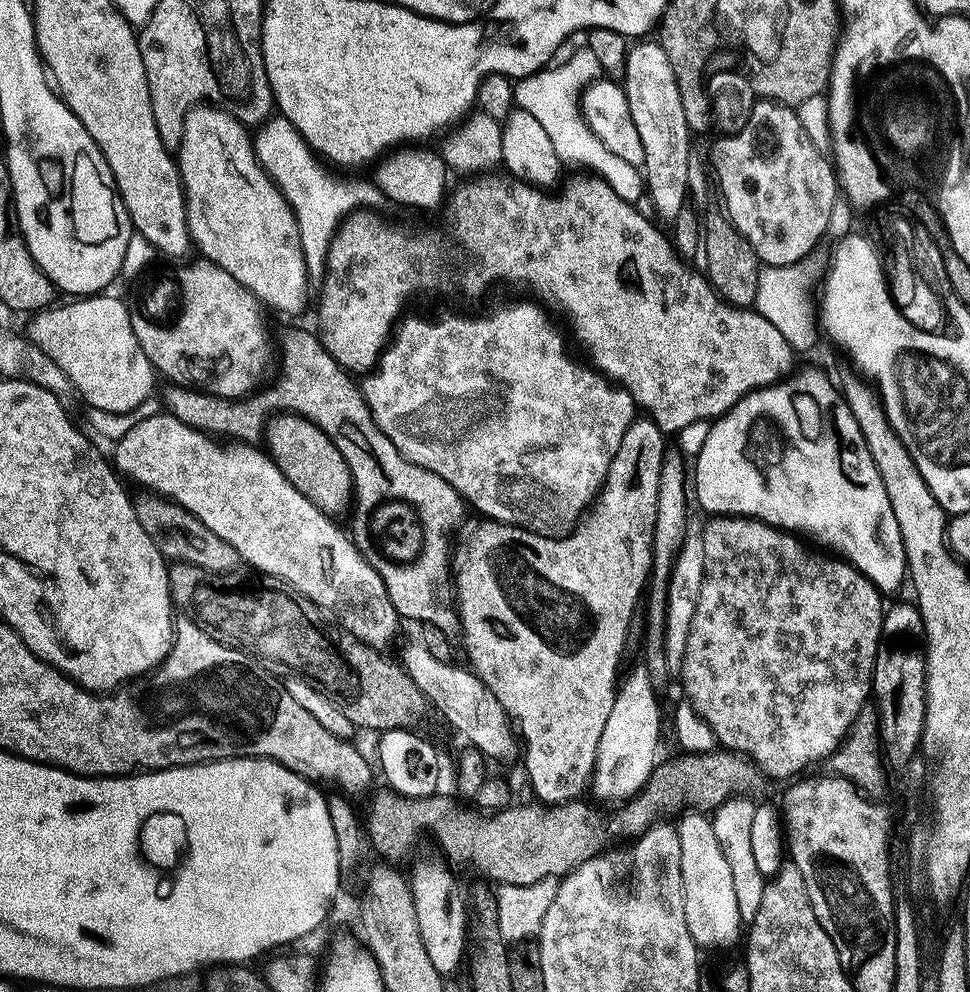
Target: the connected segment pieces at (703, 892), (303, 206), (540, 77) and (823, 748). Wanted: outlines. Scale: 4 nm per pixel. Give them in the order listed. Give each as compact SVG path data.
M687 807L679 815L676 829L682 842L682 870L686 922L697 947L726 948L740 938L744 923L735 895L734 874L718 842L709 815Z
M272 118L263 128L264 130L254 138L256 157L259 158L261 166L268 171L268 176L276 183L276 187L288 199L288 205L296 216L300 247L304 250L304 261L308 264L309 273L313 277L323 277L328 251L340 225L357 210L372 206L368 204L383 205L384 194L372 182L368 182L364 192L355 192L342 181L335 180L289 120Z
M581 48L566 64L560 68L557 66L537 72L527 79L519 81L515 85L515 107L534 116L538 122L545 127L546 134L549 134L550 140L554 145L555 152L558 154L561 163L578 164L584 166L586 170L592 171L599 179L605 180L611 186L616 194L628 203L639 203L640 198L644 198L646 194L646 180L639 167L628 164L606 148L604 142L595 136L593 131L587 125L582 117L581 111L581 95L597 81L602 74L602 68L596 59L595 54L587 48Z
M718 516L704 524L704 538L705 582L697 614L694 616L688 653L682 671L684 688L688 691L687 699L691 701L697 714L713 728L716 743L721 749L747 758L769 781L795 781L804 774L799 772L806 771L811 764L823 765L839 751L855 726L856 719L864 708L869 707L873 699L872 680L876 677L876 659L884 640L885 597L863 573L843 559L831 560L828 556L819 556L803 544L803 539L773 528L770 524L764 524L761 520L748 520L744 516Z

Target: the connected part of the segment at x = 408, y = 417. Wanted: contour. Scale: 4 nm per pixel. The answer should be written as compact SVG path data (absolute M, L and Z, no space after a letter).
M539 303L536 304L501 307L496 310L496 320L492 320L492 324L460 324L460 332L456 332L456 324L444 324L444 328L424 328L424 332L416 332L416 348L412 348L412 344L400 344L393 339L390 346L396 368L392 368L392 372L377 371L369 375L369 380L362 384L362 391L377 428L386 434L386 438L390 438L390 442L394 442L396 449L411 464L438 474L438 478L454 486L454 490L458 490L458 494L471 507L473 504L481 512L481 517L495 520L498 524L524 528L527 532L537 532L539 536L559 538L576 531L577 524L585 519L589 511L586 505L580 504L580 480L596 480L596 476L608 476L610 466L622 446L622 438L626 438L630 426L638 419L638 409L634 398L625 388L613 386L607 379L596 374L592 374L589 380L584 380L583 370L570 357L564 356L561 333L544 332L544 324L550 316L539 308Z

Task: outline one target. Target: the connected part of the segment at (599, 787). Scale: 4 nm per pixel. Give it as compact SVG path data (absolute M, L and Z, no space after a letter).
M652 615L644 616L644 639L642 642L644 666L636 668L619 685L614 710L610 714L610 722L606 722L606 730L602 730L602 742L598 746L596 773L592 775L591 795L600 800L635 800L640 792L647 789L651 776L658 765L660 752L660 727L664 724L664 716L660 713L660 700L656 697L657 685L652 682Z

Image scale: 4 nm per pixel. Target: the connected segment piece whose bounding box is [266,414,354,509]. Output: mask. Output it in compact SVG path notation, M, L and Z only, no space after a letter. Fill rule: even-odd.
M280 414L269 423L266 429L267 439L276 440L276 444L288 456L300 455L296 464L279 465L282 474L305 495L314 506L323 509L326 504L337 504L340 508L348 509L354 502L354 485L352 483L352 471L342 458L338 446L326 433L323 432L311 420L305 420L304 417L295 414ZM320 448L325 448L332 456L316 456Z

